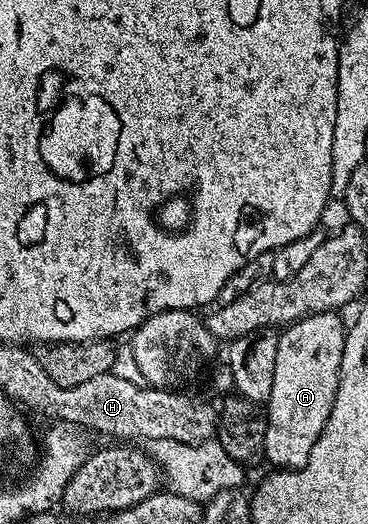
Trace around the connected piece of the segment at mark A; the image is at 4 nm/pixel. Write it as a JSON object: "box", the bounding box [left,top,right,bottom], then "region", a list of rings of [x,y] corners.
{"box":[265,311,346,470],"region":[[[336,311],[316,312],[304,316],[302,320],[288,325],[278,338],[278,349],[275,357],[275,374],[272,379],[271,396],[267,403],[265,421],[265,460],[273,463],[277,470],[296,470],[307,466],[307,458],[311,458],[311,450],[323,434],[323,426],[327,426],[327,418],[333,409],[335,394],[339,390],[341,363],[343,362],[343,346],[345,345],[346,321],[341,321]]]}

